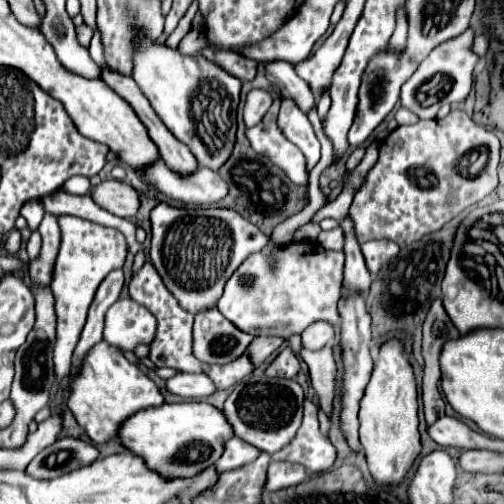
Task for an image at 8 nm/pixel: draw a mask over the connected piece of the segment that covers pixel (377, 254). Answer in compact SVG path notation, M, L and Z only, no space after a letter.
M372 240L362 244L362 254L370 274L374 276L382 266L386 266L392 258L398 256L398 246L390 240Z

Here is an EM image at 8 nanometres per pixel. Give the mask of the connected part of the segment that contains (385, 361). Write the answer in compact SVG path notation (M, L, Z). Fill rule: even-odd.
M388 338L378 352L370 382L364 390L360 412L360 442L376 484L398 484L420 452L418 434L418 388L412 364L400 338Z

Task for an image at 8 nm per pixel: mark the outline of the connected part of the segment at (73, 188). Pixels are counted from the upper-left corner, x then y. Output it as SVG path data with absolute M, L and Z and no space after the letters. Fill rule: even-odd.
M73 176L72 178L68 179L63 185L64 191L74 195L88 194L90 188L90 180L86 176Z

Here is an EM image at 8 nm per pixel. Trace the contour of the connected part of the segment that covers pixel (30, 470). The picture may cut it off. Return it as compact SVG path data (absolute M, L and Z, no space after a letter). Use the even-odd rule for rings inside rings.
M64 436L58 438L52 446L44 448L34 458L34 462L28 464L26 474L30 474L32 478L50 480L66 472L78 470L82 466L88 466L96 458L98 458L98 450L90 442L84 442L82 438L74 438L74 436Z

